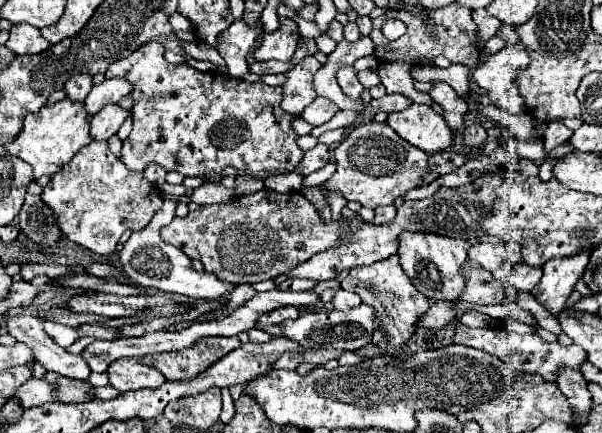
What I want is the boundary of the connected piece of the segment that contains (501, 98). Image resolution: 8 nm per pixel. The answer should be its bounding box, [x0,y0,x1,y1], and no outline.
[471,44,529,114]

